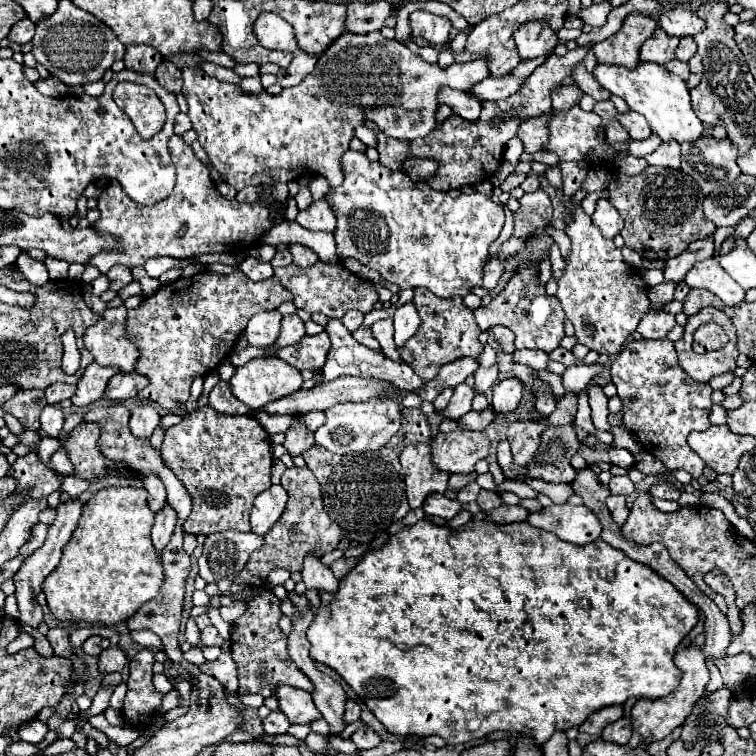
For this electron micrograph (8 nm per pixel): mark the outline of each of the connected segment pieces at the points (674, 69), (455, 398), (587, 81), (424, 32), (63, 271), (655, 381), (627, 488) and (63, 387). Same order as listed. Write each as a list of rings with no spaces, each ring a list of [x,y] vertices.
[[[678,60],[668,62],[668,64],[666,64],[666,70],[670,70],[670,72],[676,74],[676,76],[680,76],[682,80],[688,80],[688,74],[690,74],[688,64],[686,64],[686,62],[678,62]]]
[[[462,382],[454,388],[450,404],[440,414],[446,418],[452,418],[452,420],[460,420],[466,412],[472,410],[472,398],[474,398],[474,390],[466,382]]]
[[[580,62],[580,64],[574,66],[574,70],[572,70],[572,80],[574,80],[574,84],[576,84],[584,94],[592,96],[596,102],[604,102],[604,100],[610,98],[610,92],[604,90],[604,88],[592,78],[592,74],[584,68],[584,62]]]
[[[412,12],[410,28],[416,36],[426,38],[430,44],[444,44],[448,42],[448,32],[452,24],[446,16],[436,16],[430,12]]]
[[[46,256],[44,264],[48,268],[50,280],[62,280],[62,278],[68,276],[68,264],[64,260],[54,260],[52,256]]]
[[[632,340],[628,342],[610,368],[612,384],[618,388],[618,396],[622,400],[622,422],[630,430],[630,434],[640,442],[642,450],[658,458],[668,470],[686,470],[692,474],[692,478],[700,478],[704,470],[704,460],[688,446],[686,438],[692,430],[706,430],[710,426],[708,414],[712,408],[712,388],[708,384],[696,382],[684,374],[684,370],[678,364],[674,344],[664,340]]]
[[[612,476],[610,480],[610,492],[612,494],[622,494],[622,496],[628,496],[634,492],[634,484],[628,476]]]
[[[52,384],[46,388],[46,400],[48,404],[58,404],[60,400],[72,398],[76,392],[76,384]]]

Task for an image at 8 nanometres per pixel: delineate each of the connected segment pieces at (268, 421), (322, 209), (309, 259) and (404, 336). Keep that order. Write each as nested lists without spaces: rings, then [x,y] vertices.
[[[256,410],[256,418],[262,424],[262,428],[272,436],[278,432],[286,432],[288,426],[296,420],[296,416],[270,416],[264,410]]]
[[[318,200],[308,210],[298,212],[296,222],[306,230],[322,230],[322,232],[336,230],[336,216],[326,200]]]
[[[292,244],[292,246],[290,246],[290,252],[292,252],[292,256],[294,256],[294,264],[300,266],[300,268],[310,268],[310,266],[314,266],[314,264],[318,262],[318,254],[312,252],[312,250],[306,248],[306,246]]]
[[[406,302],[400,308],[396,308],[396,312],[394,312],[394,328],[396,328],[394,340],[396,340],[396,346],[402,346],[412,334],[416,334],[418,326],[420,326],[420,316],[418,316],[418,310],[416,310],[414,302]]]

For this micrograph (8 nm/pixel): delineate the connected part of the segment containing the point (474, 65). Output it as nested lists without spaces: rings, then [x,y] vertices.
[[[344,32],[316,62],[316,68],[312,74],[308,74],[298,86],[294,88],[286,88],[282,90],[278,96],[272,96],[268,94],[266,90],[262,90],[258,96],[256,94],[246,94],[242,92],[236,84],[228,84],[228,82],[220,82],[212,76],[208,76],[206,72],[202,72],[200,68],[184,68],[184,86],[182,86],[182,94],[186,96],[186,102],[190,106],[188,110],[188,116],[192,120],[192,126],[194,130],[198,132],[198,142],[202,144],[202,148],[206,150],[210,162],[212,162],[212,168],[218,170],[218,174],[222,176],[224,182],[228,182],[232,188],[236,190],[242,190],[244,186],[270,186],[270,184],[278,184],[278,182],[292,182],[296,180],[298,176],[302,174],[320,174],[326,178],[326,182],[330,184],[330,188],[336,188],[342,184],[342,170],[340,170],[340,154],[344,154],[348,148],[350,148],[350,140],[354,138],[354,130],[356,126],[364,124],[364,122],[374,122],[376,128],[384,134],[388,134],[390,138],[398,138],[398,140],[414,140],[418,136],[428,136],[428,132],[434,130],[436,126],[436,108],[438,108],[438,90],[444,88],[444,86],[450,86],[450,88],[456,88],[456,90],[472,90],[478,82],[482,82],[484,78],[490,76],[490,70],[488,70],[488,62],[484,60],[476,60],[476,62],[468,62],[468,64],[452,64],[448,66],[446,70],[442,70],[438,64],[428,64],[424,62],[420,56],[412,54],[404,44],[396,42],[396,40],[386,40],[380,32],[376,34],[354,34],[354,32]]]

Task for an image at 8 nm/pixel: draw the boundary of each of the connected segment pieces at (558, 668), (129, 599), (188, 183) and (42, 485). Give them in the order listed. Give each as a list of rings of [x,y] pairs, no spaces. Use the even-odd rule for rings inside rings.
[[[424,518],[392,534],[384,546],[368,550],[338,582],[338,592],[320,590],[318,594],[322,604],[308,628],[310,658],[336,670],[390,734],[422,738],[434,734],[444,738],[448,744],[470,742],[492,732],[518,732],[532,736],[536,746],[542,746],[554,732],[582,724],[592,712],[604,706],[622,704],[630,696],[666,696],[680,682],[680,672],[672,662],[674,650],[698,622],[698,608],[650,566],[628,558],[622,550],[612,548],[602,538],[588,546],[572,546],[556,538],[556,534],[548,534],[528,522],[492,524],[486,520],[470,520],[460,528],[448,528]]]
[[[110,486],[96,492],[84,504],[78,526],[68,546],[64,546],[64,554],[58,568],[52,574],[48,574],[48,578],[42,584],[48,608],[58,620],[72,620],[72,622],[84,620],[84,622],[100,622],[112,626],[116,622],[128,620],[144,602],[152,600],[158,594],[160,584],[164,582],[162,578],[164,570],[150,540],[154,514],[148,510],[146,498],[148,494],[144,488]]]
[[[172,136],[170,142],[170,154],[172,162],[176,166],[178,182],[174,186],[174,192],[152,206],[140,206],[134,200],[130,200],[128,194],[122,192],[122,186],[110,182],[110,186],[102,192],[98,200],[100,218],[90,224],[100,234],[118,236],[118,246],[114,250],[108,250],[108,254],[94,254],[88,264],[96,266],[100,274],[106,274],[114,264],[122,264],[128,268],[144,266],[148,258],[156,256],[170,256],[170,258],[190,258],[194,254],[208,254],[208,252],[246,252],[248,246],[256,244],[264,232],[270,230],[270,212],[254,204],[240,204],[236,200],[224,200],[214,182],[210,180],[208,168],[196,158],[194,150],[180,138]],[[186,226],[186,234],[182,238],[176,236],[176,232]]]
[[[30,446],[26,456],[20,456],[8,470],[8,476],[16,480],[16,496],[46,498],[60,486],[56,472],[48,470],[38,458],[38,446]]]

